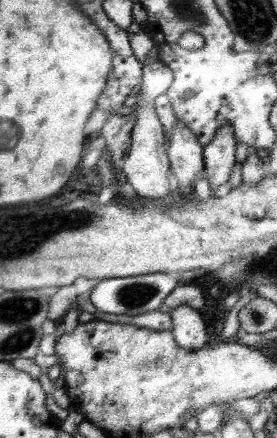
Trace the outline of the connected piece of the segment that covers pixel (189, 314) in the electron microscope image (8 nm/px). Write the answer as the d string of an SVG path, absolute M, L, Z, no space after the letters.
M185 304L173 308L173 311L171 311L171 320L173 320L173 325L170 330L174 335L175 341L180 346L183 346L188 350L198 350L205 346L209 341L211 333L207 332L207 325L203 320L202 315L190 305Z

